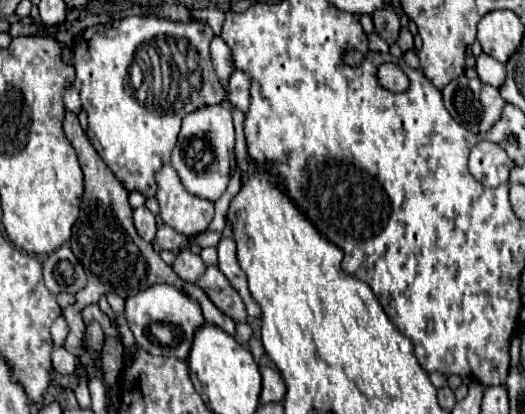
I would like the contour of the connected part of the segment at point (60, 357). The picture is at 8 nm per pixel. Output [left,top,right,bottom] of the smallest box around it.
[51,346,77,374]

